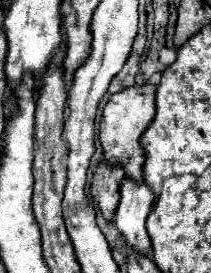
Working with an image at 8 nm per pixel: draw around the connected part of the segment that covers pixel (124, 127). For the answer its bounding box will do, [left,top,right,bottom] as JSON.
[100,84,156,184]

